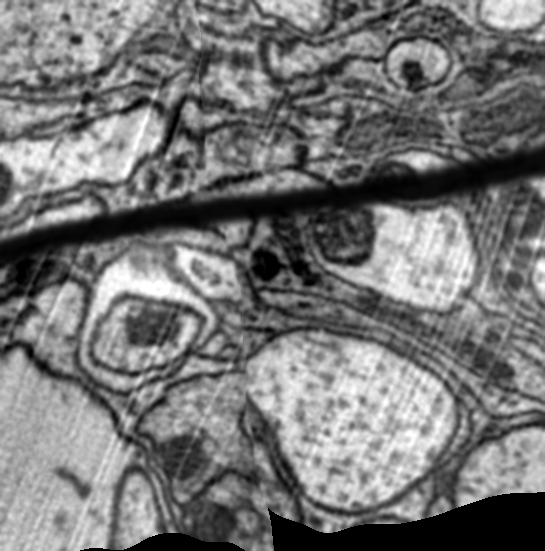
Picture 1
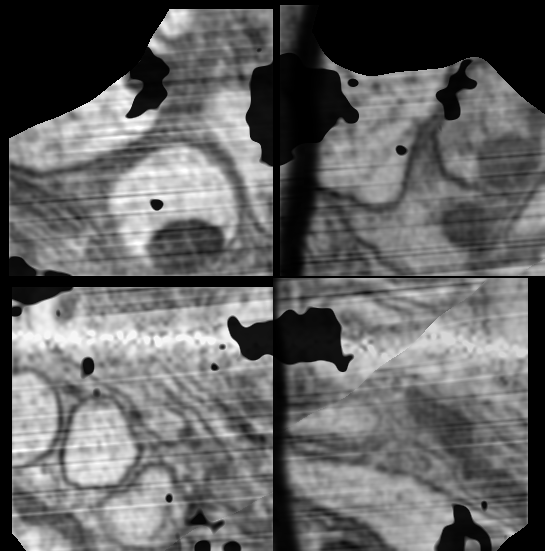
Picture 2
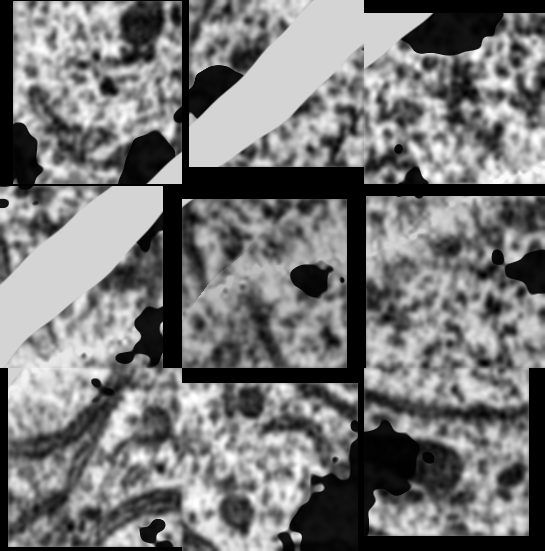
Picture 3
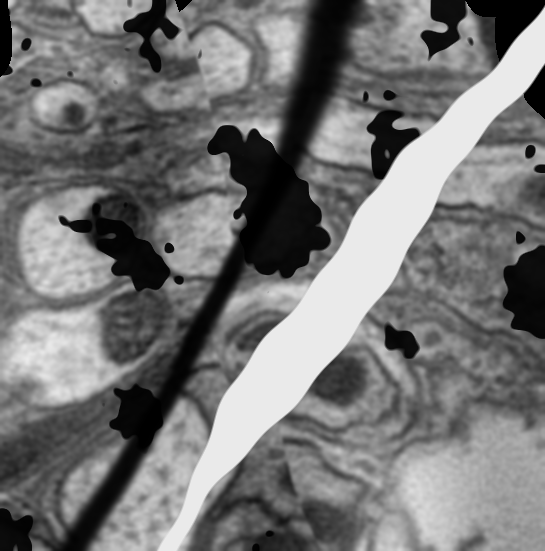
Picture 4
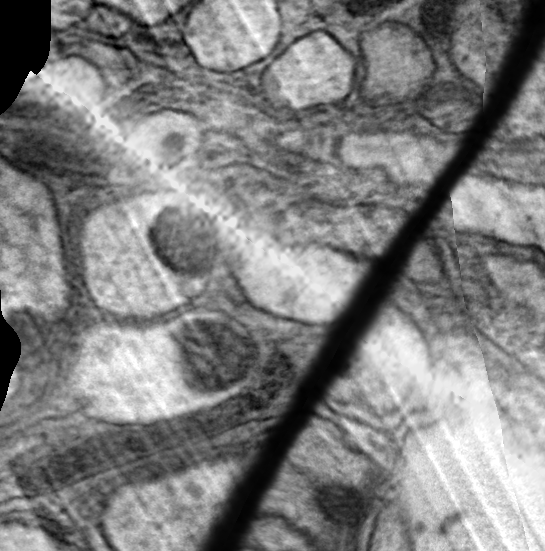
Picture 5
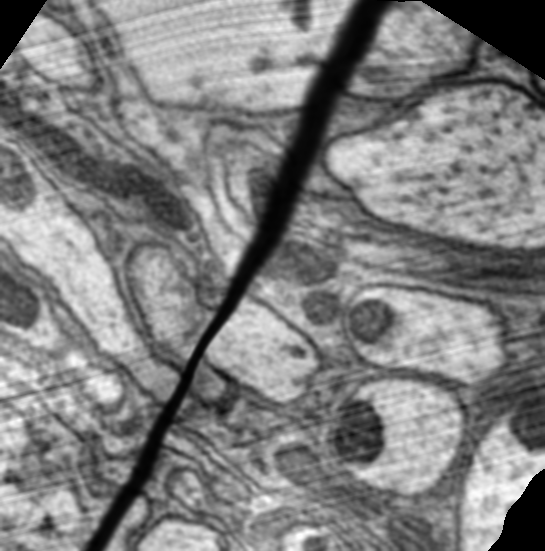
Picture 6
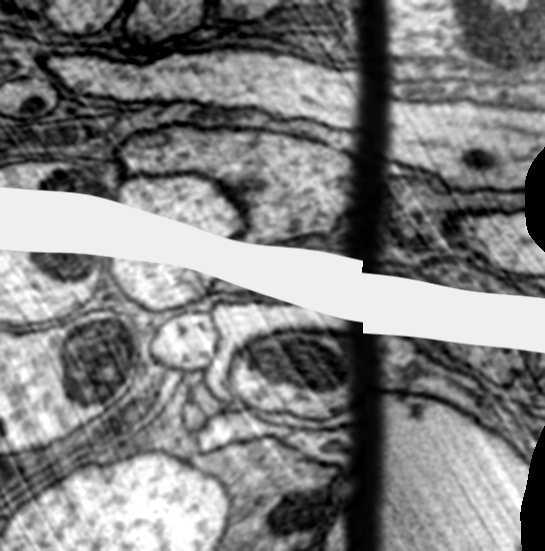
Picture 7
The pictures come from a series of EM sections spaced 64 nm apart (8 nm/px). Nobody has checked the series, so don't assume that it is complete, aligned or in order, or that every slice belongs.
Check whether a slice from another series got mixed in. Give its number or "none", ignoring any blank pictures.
3

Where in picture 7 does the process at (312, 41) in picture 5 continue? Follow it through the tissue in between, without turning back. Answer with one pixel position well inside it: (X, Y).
(172, 5)

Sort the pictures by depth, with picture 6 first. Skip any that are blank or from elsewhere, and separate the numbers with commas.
6, 2, 1, 5, 4, 7

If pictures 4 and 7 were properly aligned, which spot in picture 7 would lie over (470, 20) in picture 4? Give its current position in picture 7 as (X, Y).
(444, 0)

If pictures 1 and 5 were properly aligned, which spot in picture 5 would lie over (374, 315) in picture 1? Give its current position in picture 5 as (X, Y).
(196, 438)

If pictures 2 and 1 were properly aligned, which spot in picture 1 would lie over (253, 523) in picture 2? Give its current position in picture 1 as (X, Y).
(147, 53)

